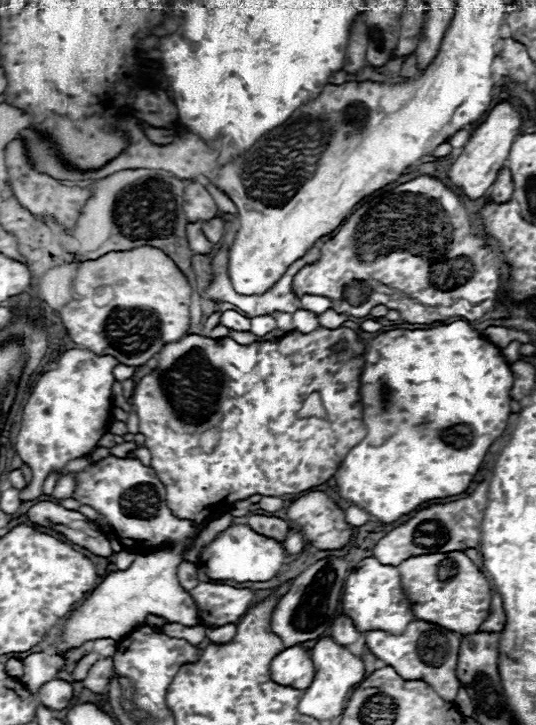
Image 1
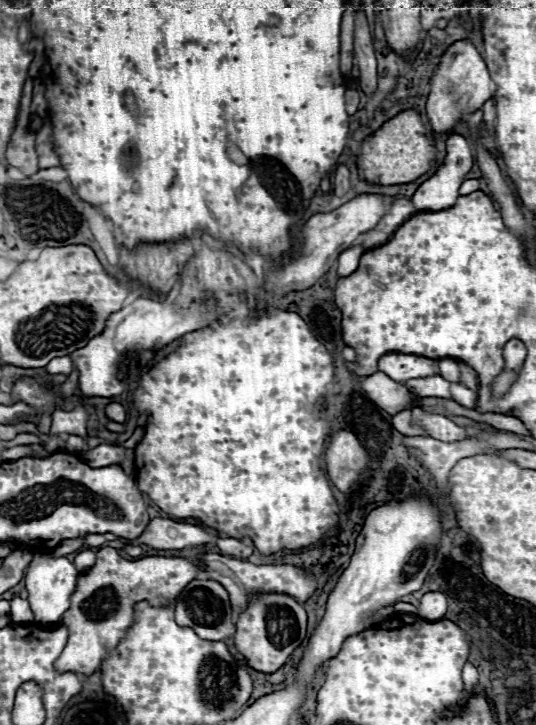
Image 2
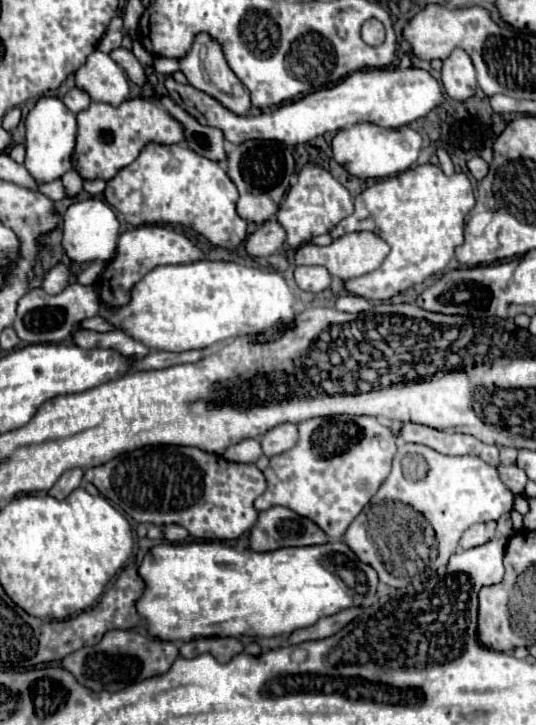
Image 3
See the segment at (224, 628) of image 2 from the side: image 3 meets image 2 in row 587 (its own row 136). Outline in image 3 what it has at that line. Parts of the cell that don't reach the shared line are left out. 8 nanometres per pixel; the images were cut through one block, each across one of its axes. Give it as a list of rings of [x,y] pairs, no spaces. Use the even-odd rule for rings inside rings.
[[[162,98],[160,100],[162,106],[178,120],[184,124],[186,130],[186,144],[200,156],[212,158],[212,160],[226,160],[224,156],[224,136],[222,130],[210,128],[210,126],[200,126],[192,116],[188,116],[180,106],[176,106],[176,102],[172,102],[170,98]]]

